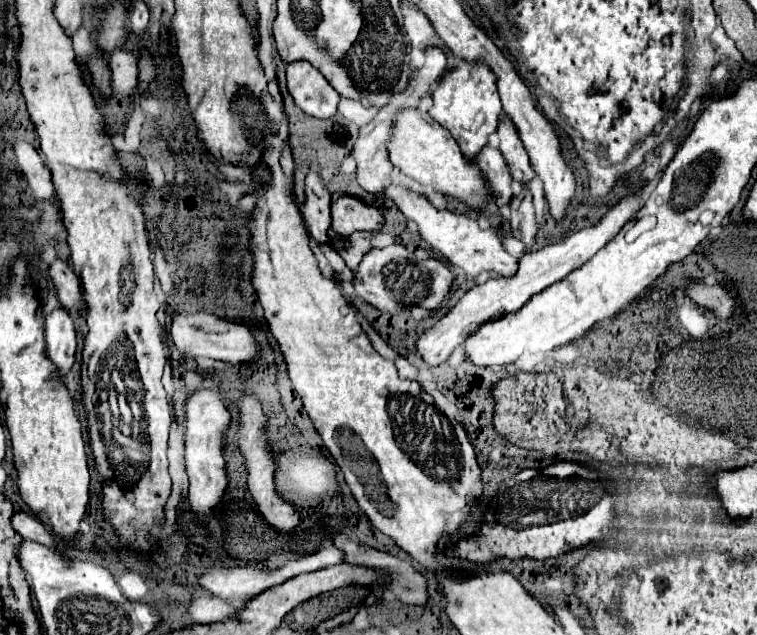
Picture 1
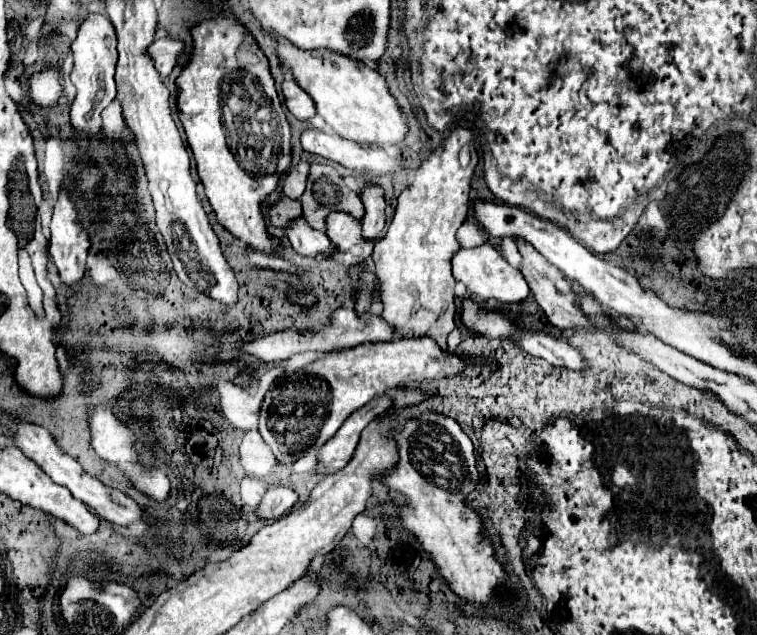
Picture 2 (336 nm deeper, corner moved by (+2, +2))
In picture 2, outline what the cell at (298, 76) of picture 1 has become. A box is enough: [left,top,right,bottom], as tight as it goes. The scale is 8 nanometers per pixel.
[283,79,317,121]

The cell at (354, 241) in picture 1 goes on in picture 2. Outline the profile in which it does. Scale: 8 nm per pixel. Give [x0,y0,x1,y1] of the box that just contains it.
[299,163,363,231]

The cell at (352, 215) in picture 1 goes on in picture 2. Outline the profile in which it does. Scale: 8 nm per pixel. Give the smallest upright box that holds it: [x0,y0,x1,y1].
[327,213,373,265]

